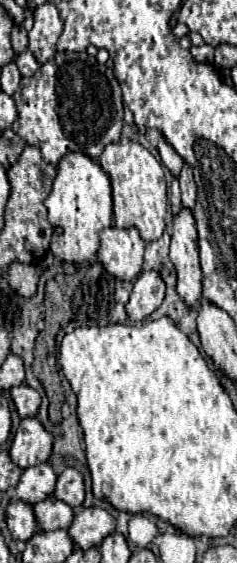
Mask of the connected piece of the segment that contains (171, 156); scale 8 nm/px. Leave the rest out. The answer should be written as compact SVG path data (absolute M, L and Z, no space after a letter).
M163 137L159 139L159 155L161 155L161 161L163 165L169 169L169 173L173 177L179 177L181 173L181 167L183 167L183 159L179 159L179 155L175 155L175 151L171 151L171 147L167 147L167 143L163 143Z

